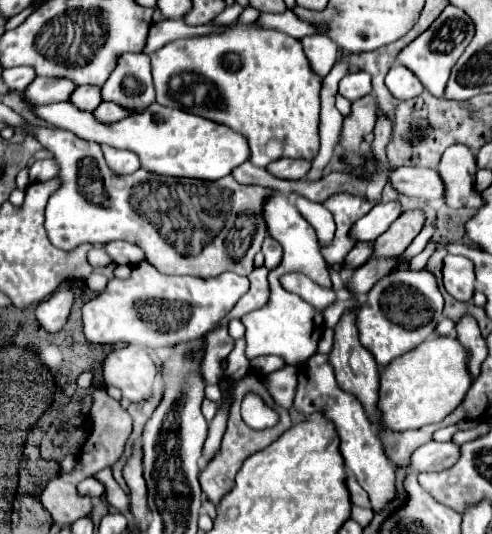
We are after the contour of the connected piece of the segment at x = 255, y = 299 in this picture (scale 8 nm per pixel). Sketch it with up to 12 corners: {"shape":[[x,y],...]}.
{"shape":[[268,268],[248,274],[250,290],[236,302],[218,328],[266,306]]}

